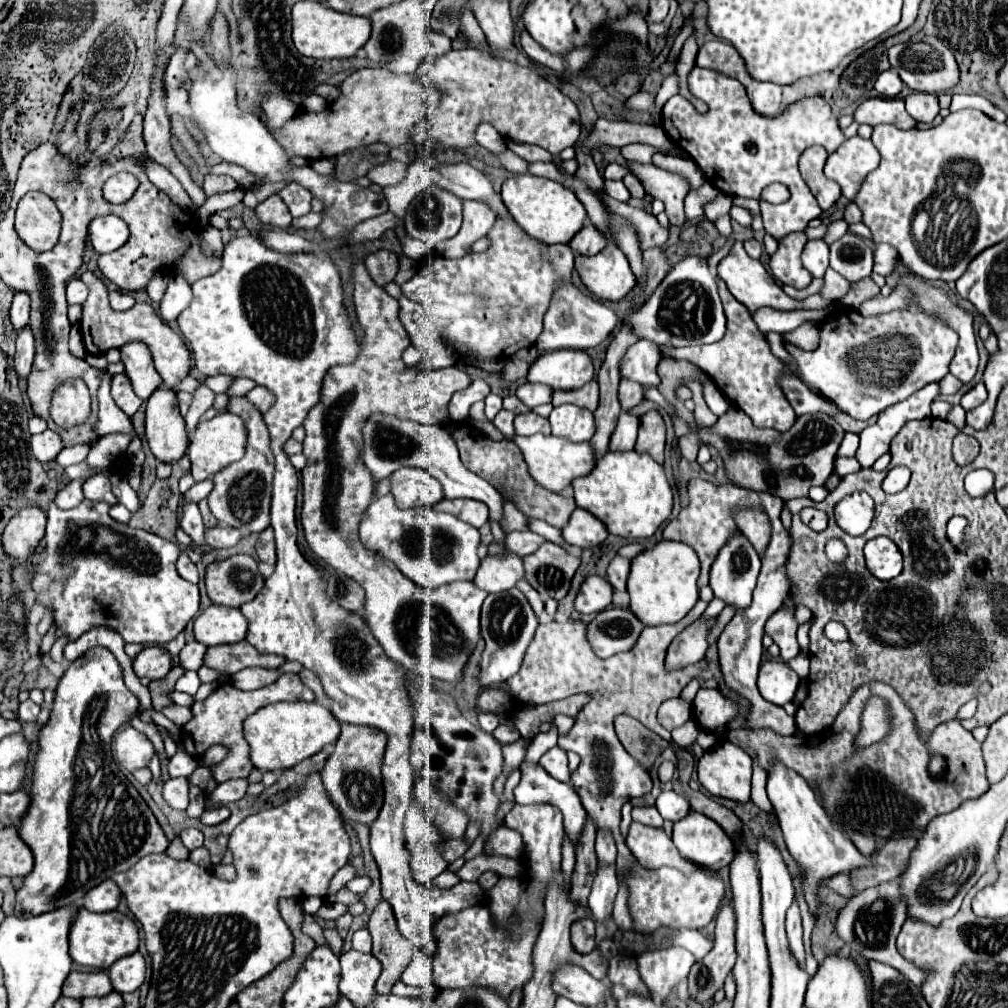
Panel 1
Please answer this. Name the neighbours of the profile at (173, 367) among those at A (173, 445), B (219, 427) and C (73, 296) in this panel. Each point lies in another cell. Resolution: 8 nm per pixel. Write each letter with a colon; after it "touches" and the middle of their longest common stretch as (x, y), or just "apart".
A: touches (167, 386)
B: apart
C: touches (87, 290)

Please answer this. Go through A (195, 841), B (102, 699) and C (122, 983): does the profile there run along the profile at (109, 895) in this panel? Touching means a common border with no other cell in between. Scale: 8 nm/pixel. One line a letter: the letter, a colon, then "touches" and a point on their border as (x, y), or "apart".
A: apart
B: touches (92, 888)
C: apart

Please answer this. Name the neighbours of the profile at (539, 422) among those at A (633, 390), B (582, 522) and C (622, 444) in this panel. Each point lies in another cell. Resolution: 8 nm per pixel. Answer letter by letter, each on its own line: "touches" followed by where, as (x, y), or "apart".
A: apart
B: apart
C: apart

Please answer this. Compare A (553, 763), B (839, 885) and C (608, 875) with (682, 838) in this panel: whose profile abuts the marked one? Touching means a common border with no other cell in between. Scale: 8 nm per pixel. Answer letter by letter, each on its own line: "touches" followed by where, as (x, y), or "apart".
A: apart
B: apart
C: apart

